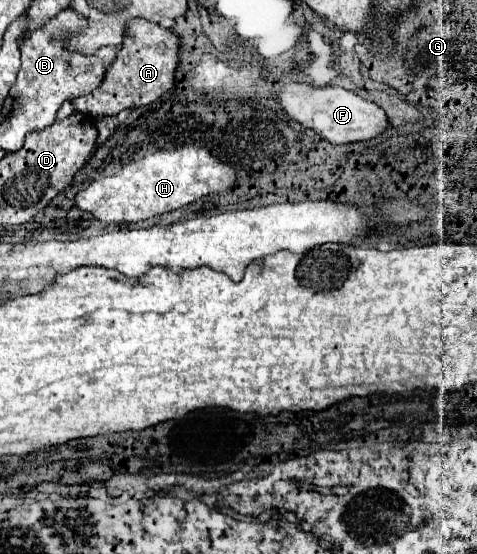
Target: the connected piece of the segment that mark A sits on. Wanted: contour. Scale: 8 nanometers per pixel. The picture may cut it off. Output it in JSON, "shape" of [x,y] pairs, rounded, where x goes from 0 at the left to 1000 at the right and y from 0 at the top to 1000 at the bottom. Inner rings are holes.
{"shape":[[[296,32],[270,36],[258,58],[258,101],[245,101],[229,116],[212,152],[195,166],[149,181],[157,202],[191,213],[212,213],[245,209],[254,199],[291,195],[325,184],[363,155],[363,134],[371,123],[371,87],[375,72],[358,54],[346,54],[333,43]]]}

